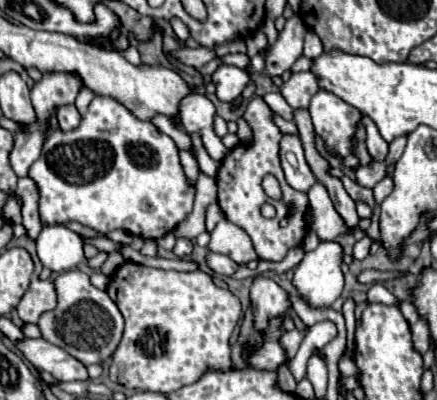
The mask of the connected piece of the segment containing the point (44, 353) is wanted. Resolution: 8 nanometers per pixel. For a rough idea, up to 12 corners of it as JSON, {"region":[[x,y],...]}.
{"region":[[39,338],[17,342],[25,358],[57,380],[87,380],[87,368]]}

